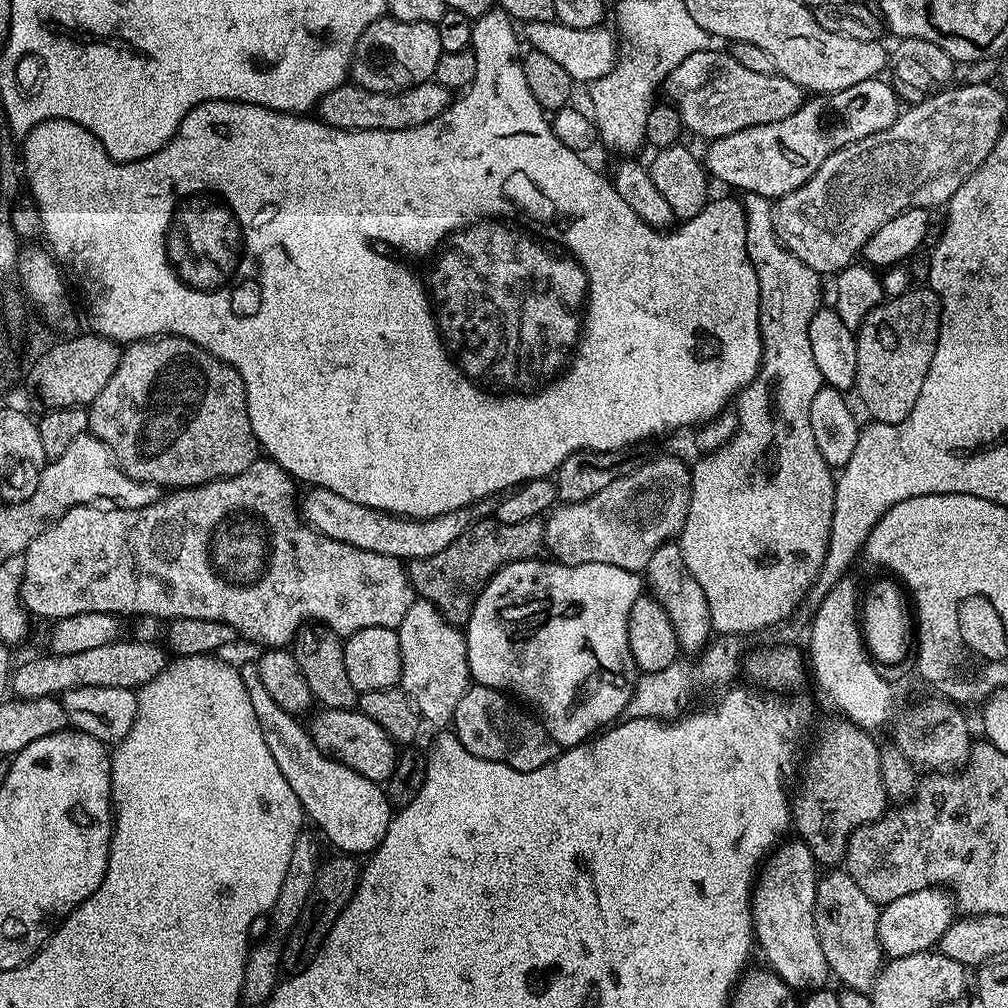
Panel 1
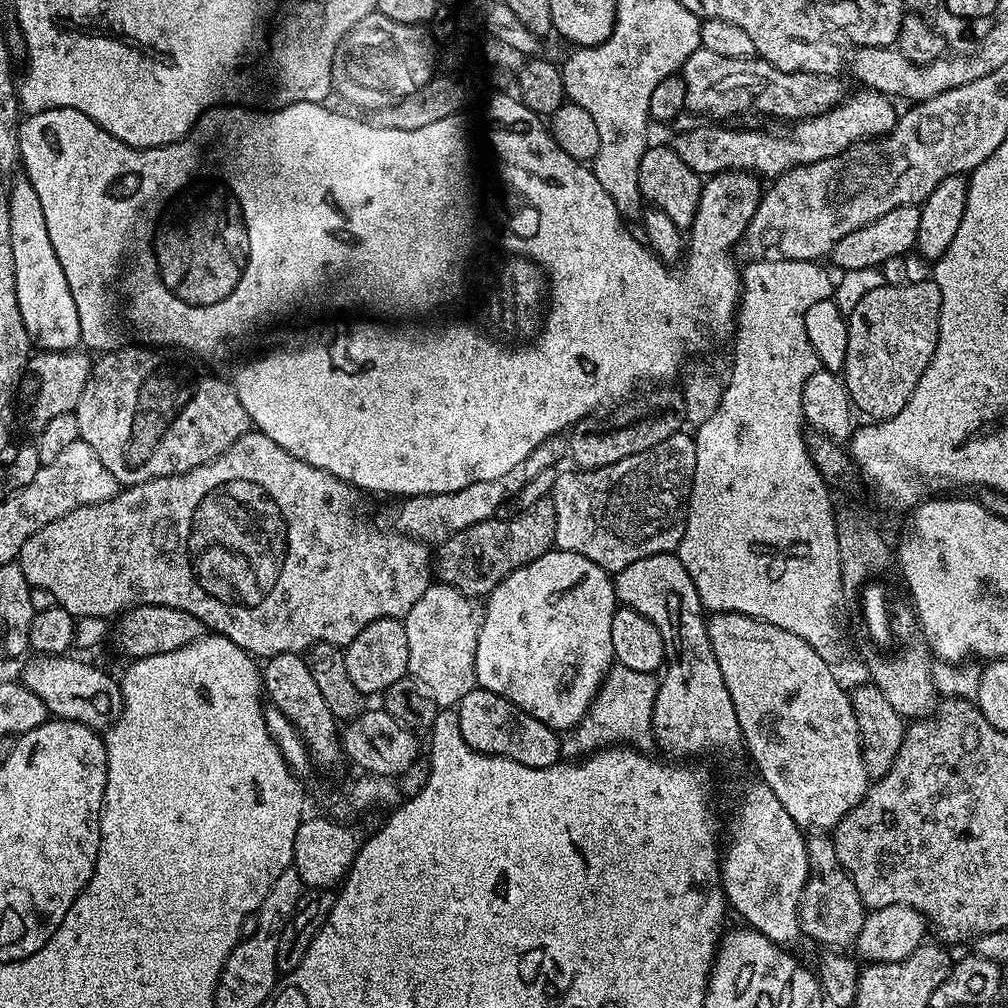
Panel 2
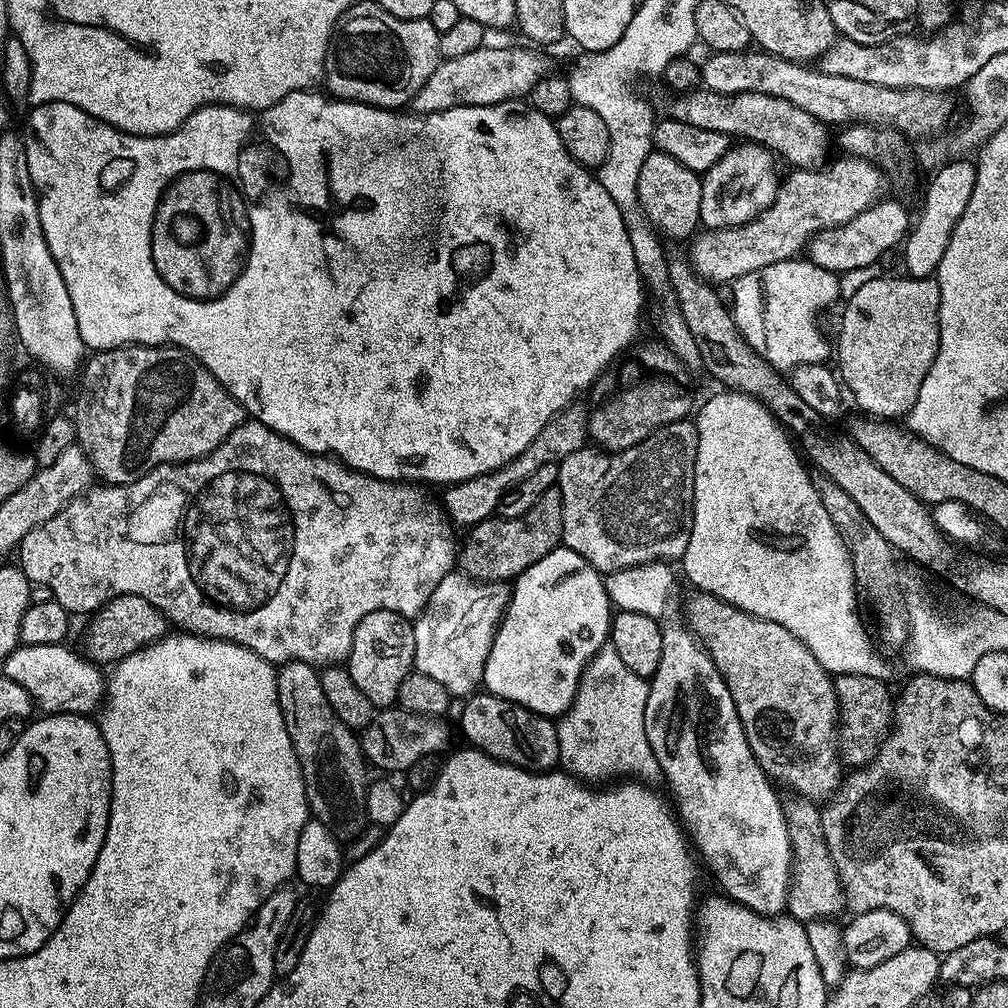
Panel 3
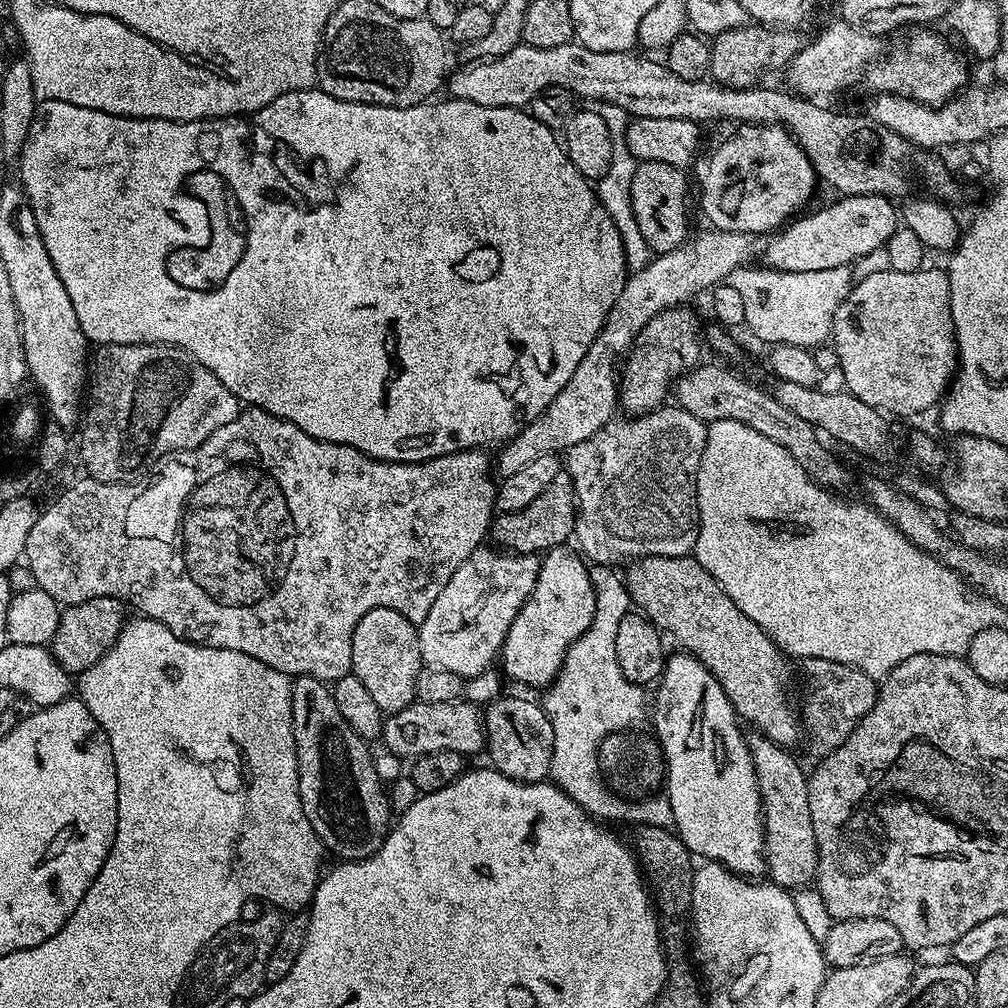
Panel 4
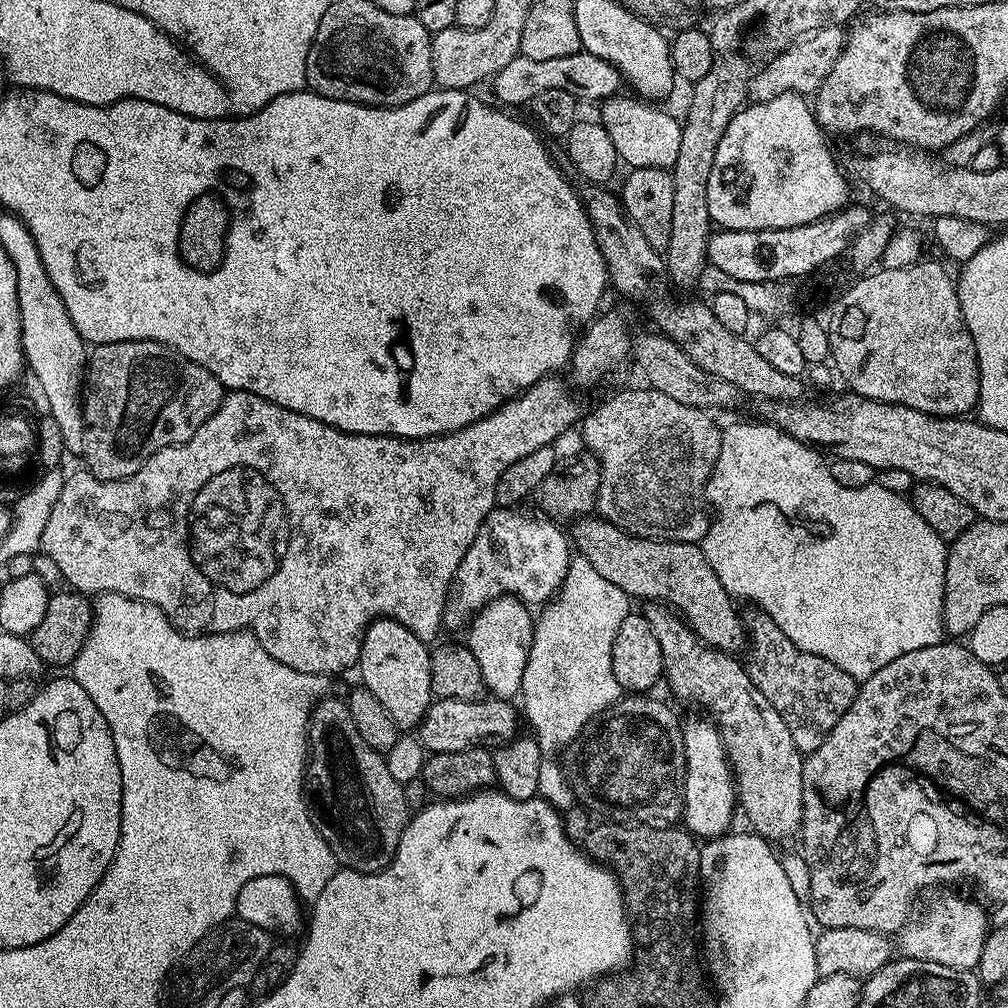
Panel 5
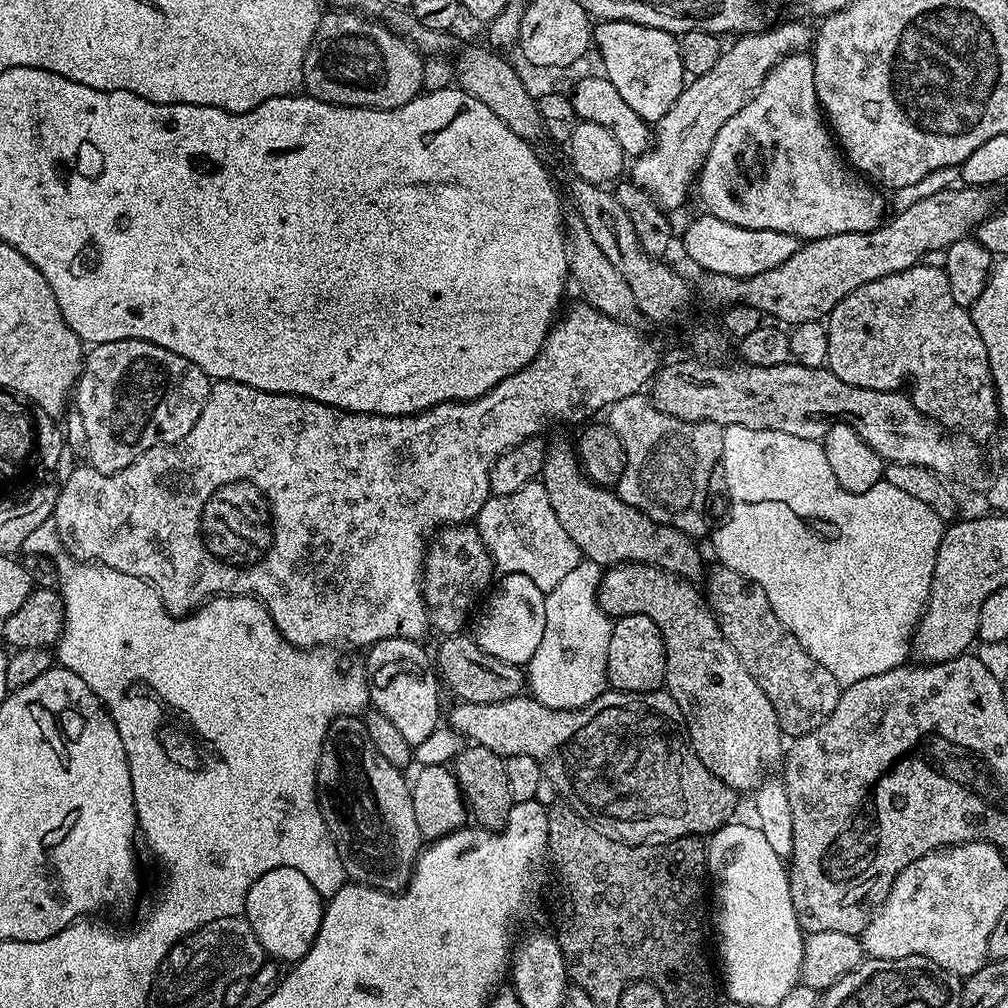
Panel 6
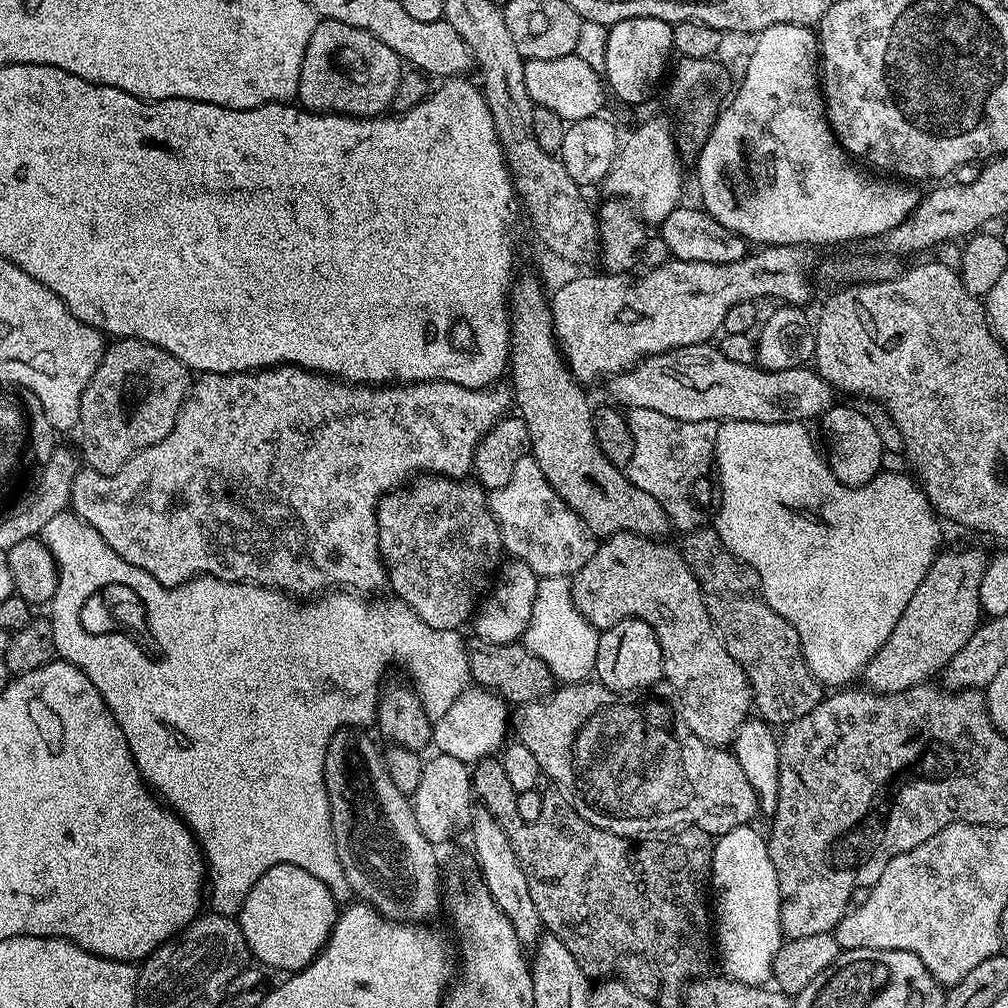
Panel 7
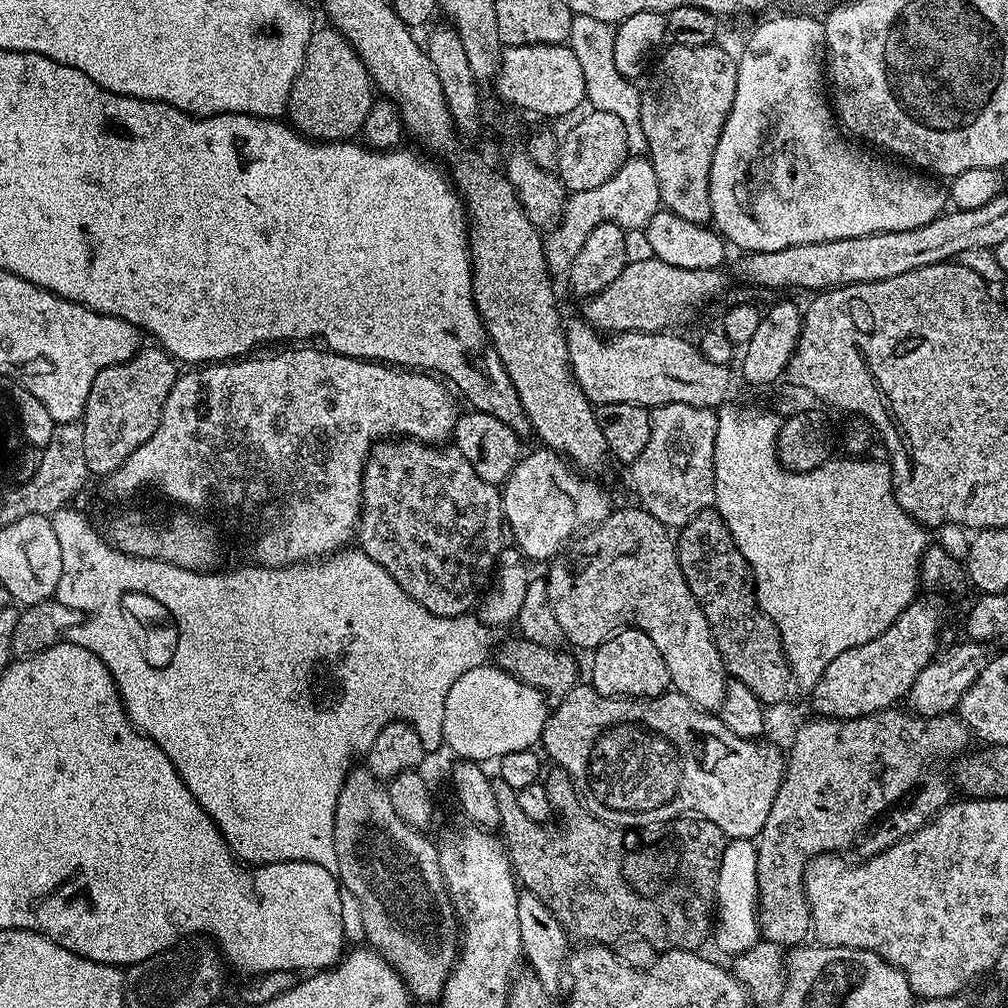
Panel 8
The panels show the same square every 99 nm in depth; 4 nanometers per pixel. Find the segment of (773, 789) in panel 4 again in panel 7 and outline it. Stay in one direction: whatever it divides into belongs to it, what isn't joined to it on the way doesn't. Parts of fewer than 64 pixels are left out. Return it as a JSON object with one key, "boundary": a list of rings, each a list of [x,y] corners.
{"boundary":[[[619,532],[613,536],[607,537],[597,547],[596,553],[590,558],[590,562],[586,562],[586,566],[582,566],[571,577],[572,582],[572,597],[574,598],[574,606],[578,606],[578,610],[589,620],[597,630],[603,630],[614,626],[623,620],[641,620],[650,625],[656,631],[658,638],[658,646],[662,646],[662,658],[664,659],[664,680],[666,684],[676,691],[676,696],[680,699],[679,707],[682,709],[682,719],[690,726],[690,730],[698,738],[702,738],[707,744],[714,744],[717,746],[728,746],[736,738],[736,732],[742,726],[744,720],[749,718],[753,711],[754,705],[752,703],[752,687],[748,685],[748,679],[744,673],[744,667],[738,662],[734,662],[734,658],[730,654],[730,650],[726,650],[726,646],[721,642],[720,635],[716,632],[716,628],[712,625],[710,614],[706,610],[706,602],[700,593],[698,582],[694,578],[694,574],[690,570],[690,566],[686,566],[683,555],[679,551],[676,552],[670,545],[664,544],[668,542],[661,542],[659,539],[651,536],[639,536],[633,532]]]}

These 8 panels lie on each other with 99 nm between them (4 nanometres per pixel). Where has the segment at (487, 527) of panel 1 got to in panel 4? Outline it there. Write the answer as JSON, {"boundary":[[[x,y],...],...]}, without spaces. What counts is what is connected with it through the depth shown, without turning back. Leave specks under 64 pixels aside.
{"boundary":[[[561,470],[558,478],[554,478],[554,482],[550,482],[548,489],[538,494],[538,498],[534,498],[534,502],[530,502],[526,510],[497,515],[493,519],[490,536],[491,539],[497,540],[495,543],[501,549],[509,553],[540,554],[547,549],[567,545],[573,539],[575,531],[576,491],[567,471]]]}

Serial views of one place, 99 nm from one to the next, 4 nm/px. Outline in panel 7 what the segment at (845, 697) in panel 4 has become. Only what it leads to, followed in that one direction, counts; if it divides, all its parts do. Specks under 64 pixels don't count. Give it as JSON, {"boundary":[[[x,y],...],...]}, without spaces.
{"boundary":[[[701,526],[683,539],[686,566],[690,566],[698,582],[721,642],[730,650],[734,662],[744,667],[758,716],[768,725],[787,726],[802,718],[802,714],[810,714],[810,710],[820,704],[822,685],[804,661],[798,630],[764,601],[758,574],[725,546],[715,527]]]}

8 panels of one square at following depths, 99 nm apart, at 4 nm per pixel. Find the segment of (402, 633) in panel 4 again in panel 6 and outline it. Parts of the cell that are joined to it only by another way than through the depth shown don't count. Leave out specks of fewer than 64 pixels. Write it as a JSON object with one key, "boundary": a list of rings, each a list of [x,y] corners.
{"boundary":[[[386,638],[367,649],[368,699],[413,746],[430,738],[441,727],[440,684],[433,657],[423,643],[406,638]]]}

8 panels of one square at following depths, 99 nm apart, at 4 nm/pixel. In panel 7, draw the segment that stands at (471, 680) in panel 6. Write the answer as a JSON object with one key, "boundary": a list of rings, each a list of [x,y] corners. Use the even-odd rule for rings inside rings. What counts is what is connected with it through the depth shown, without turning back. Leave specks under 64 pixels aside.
{"boundary":[[[476,638],[467,645],[467,649],[469,677],[479,687],[495,693],[509,705],[523,706],[552,695],[554,677],[551,670],[537,656],[526,654],[523,643],[489,644]],[[524,680],[528,680],[528,688],[524,688]]]}

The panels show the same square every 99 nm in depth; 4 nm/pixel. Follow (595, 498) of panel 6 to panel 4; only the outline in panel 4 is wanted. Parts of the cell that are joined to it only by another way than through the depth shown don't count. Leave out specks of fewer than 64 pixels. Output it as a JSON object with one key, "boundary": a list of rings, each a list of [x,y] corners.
{"boundary":[[[695,555],[686,556],[642,556],[633,559],[627,565],[628,576],[623,577],[623,582],[628,587],[628,597],[633,605],[643,615],[647,616],[661,633],[673,636],[681,644],[685,653],[691,654],[704,663],[714,674],[722,690],[730,698],[732,707],[735,708],[737,717],[741,721],[753,724],[755,731],[761,736],[770,738],[775,744],[791,749],[792,744],[801,743],[802,720],[792,709],[788,701],[788,692],[784,687],[788,684],[789,657],[776,645],[768,635],[738,606],[734,606],[732,599],[718,586],[718,582],[709,572],[697,562]]]}

